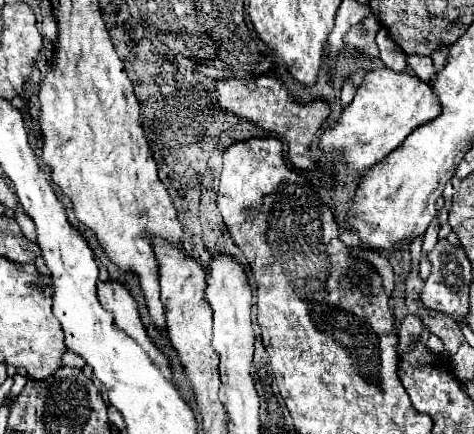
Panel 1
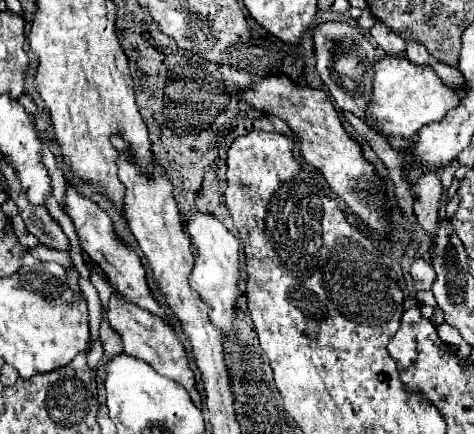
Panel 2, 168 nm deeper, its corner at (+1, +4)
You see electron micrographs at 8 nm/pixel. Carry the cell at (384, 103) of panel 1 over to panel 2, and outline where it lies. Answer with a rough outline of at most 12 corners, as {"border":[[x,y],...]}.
{"border":[[374,64],[366,120],[412,138],[458,106],[430,66]]}

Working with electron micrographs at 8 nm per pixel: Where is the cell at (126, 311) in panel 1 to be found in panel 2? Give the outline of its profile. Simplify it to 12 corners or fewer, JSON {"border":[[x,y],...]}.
{"border":[[112,294],[102,316],[124,352],[182,384],[200,408],[186,350],[160,316]]}

